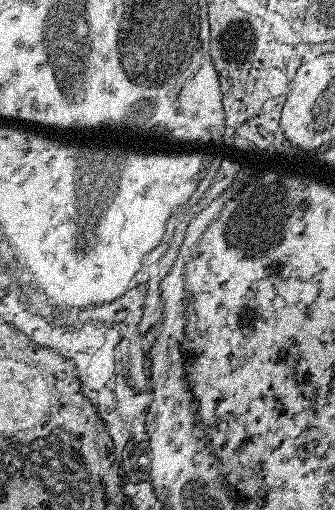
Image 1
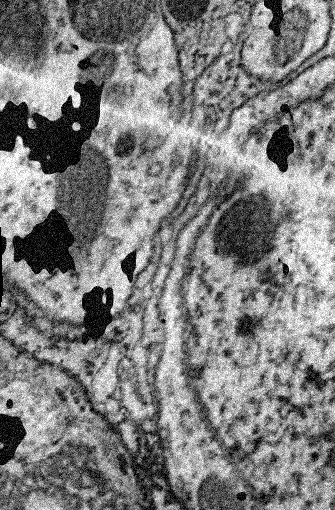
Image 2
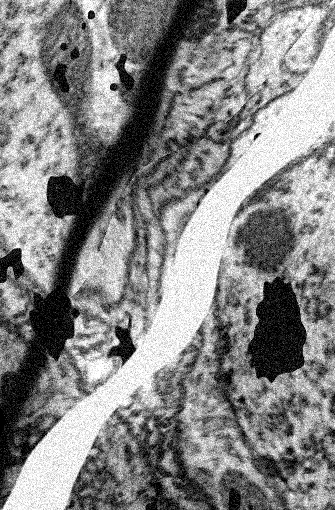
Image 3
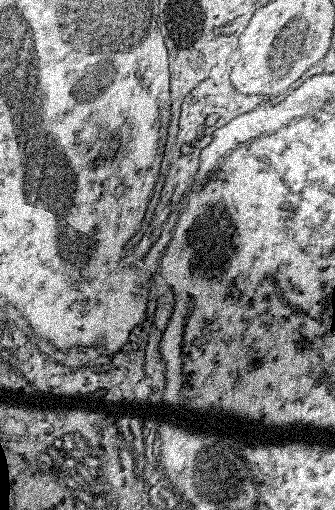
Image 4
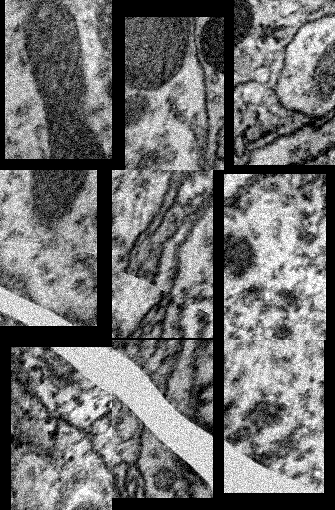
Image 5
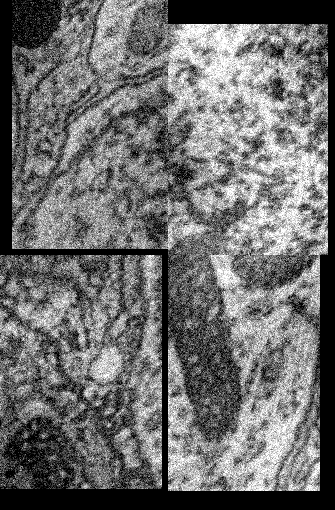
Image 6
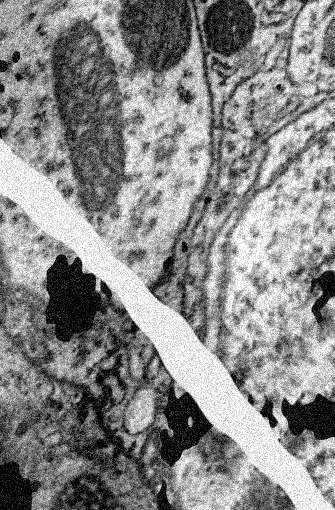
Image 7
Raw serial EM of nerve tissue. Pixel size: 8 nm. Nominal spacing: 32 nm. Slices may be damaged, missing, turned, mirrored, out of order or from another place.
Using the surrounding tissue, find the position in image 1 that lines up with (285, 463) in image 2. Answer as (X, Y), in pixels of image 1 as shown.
(271, 466)

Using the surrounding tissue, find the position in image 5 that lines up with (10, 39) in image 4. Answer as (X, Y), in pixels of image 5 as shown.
(51, 24)

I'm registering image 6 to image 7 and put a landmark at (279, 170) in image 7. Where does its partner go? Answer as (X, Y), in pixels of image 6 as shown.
(77, 155)

